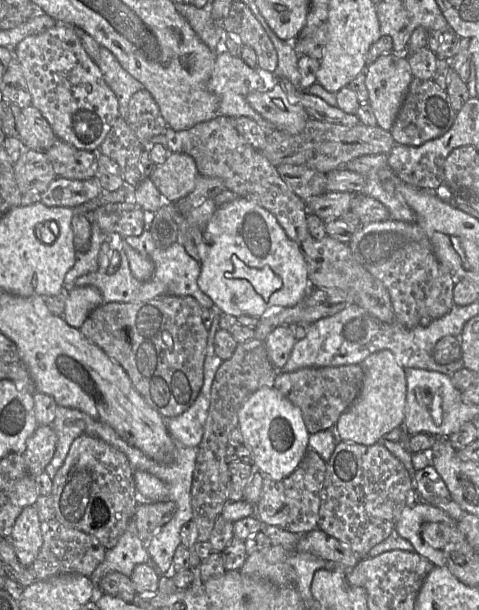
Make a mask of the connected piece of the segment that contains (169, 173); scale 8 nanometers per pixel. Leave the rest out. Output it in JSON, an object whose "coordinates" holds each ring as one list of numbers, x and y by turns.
{"coordinates":[[170,153,163,164,157,165,149,178,165,201,176,203,195,188,199,176,195,160,185,153]]}

